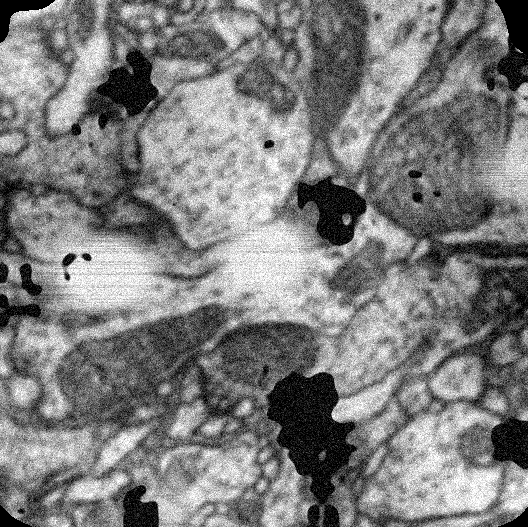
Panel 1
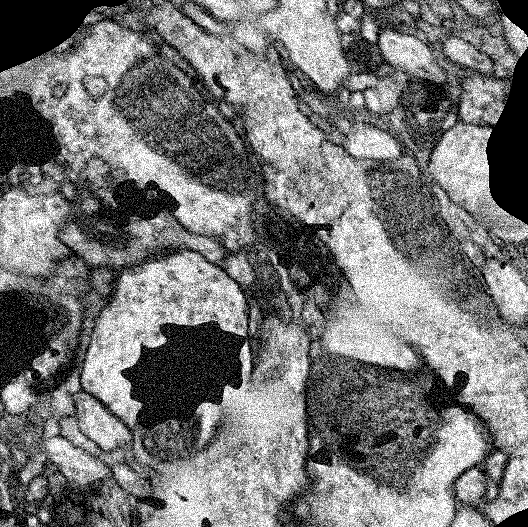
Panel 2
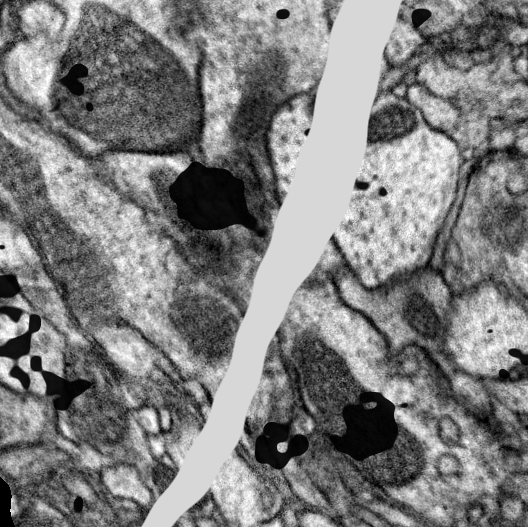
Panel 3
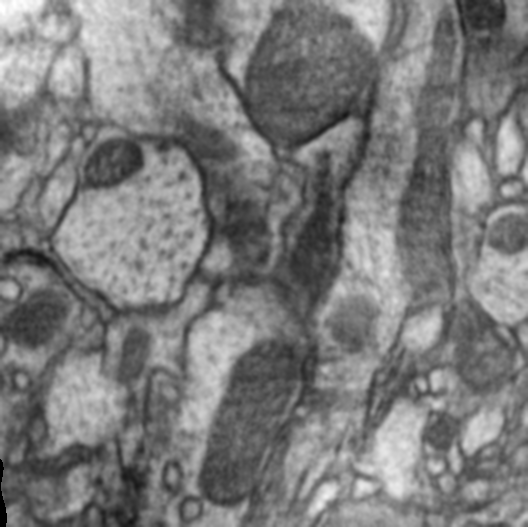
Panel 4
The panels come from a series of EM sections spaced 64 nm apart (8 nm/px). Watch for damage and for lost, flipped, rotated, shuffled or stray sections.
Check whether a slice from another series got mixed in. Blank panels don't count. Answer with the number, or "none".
none

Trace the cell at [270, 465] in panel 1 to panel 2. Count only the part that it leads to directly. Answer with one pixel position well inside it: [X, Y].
[380, 98]

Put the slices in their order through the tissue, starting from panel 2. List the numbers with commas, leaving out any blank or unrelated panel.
2, 4, 3, 1

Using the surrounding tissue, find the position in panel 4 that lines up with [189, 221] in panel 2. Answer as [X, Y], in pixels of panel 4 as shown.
[194, 334]

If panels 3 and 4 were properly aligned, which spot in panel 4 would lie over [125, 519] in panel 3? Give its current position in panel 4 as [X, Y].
[494, 467]

